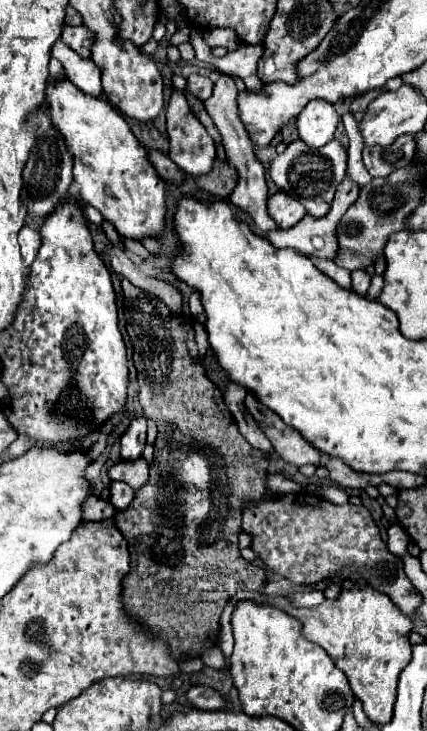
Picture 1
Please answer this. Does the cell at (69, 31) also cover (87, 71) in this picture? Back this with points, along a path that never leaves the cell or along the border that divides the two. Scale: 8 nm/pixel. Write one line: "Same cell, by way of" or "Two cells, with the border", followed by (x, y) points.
Two cells, with the border (60, 39), (63, 43), (66, 43), (72, 50), (74, 50), (76, 54), (79, 54), (79, 57), (91, 59)

